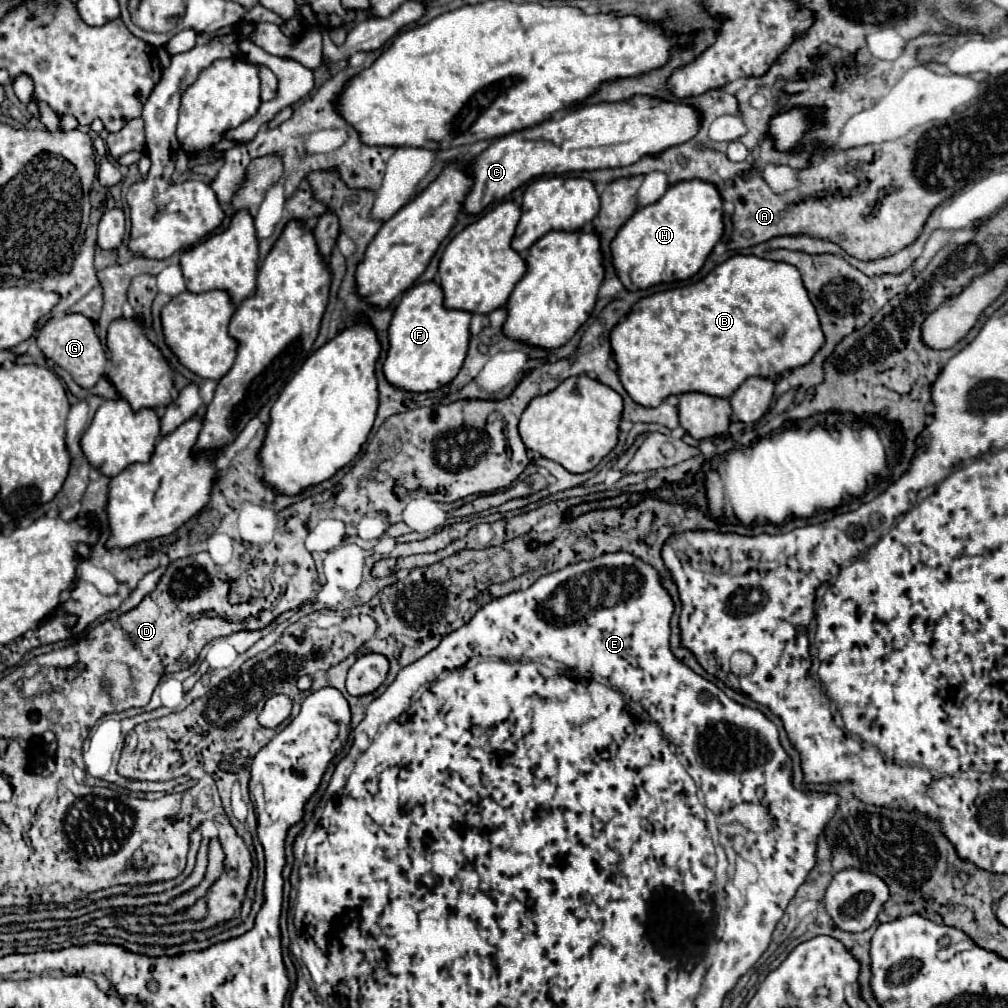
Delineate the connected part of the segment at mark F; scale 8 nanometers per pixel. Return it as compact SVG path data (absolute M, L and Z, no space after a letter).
M419 283L407 289L393 311L389 325L389 349L383 361L383 373L389 383L411 393L437 391L451 383L459 373L469 347L469 319L467 311L453 311L443 307L443 291L437 283Z

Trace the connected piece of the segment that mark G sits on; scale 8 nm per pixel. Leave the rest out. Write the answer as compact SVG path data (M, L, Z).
M71 313L57 321L45 323L37 335L37 347L43 351L47 359L65 369L73 377L73 381L85 389L91 389L105 375L107 369L105 351L101 347L99 337L95 335L95 323L85 315Z

